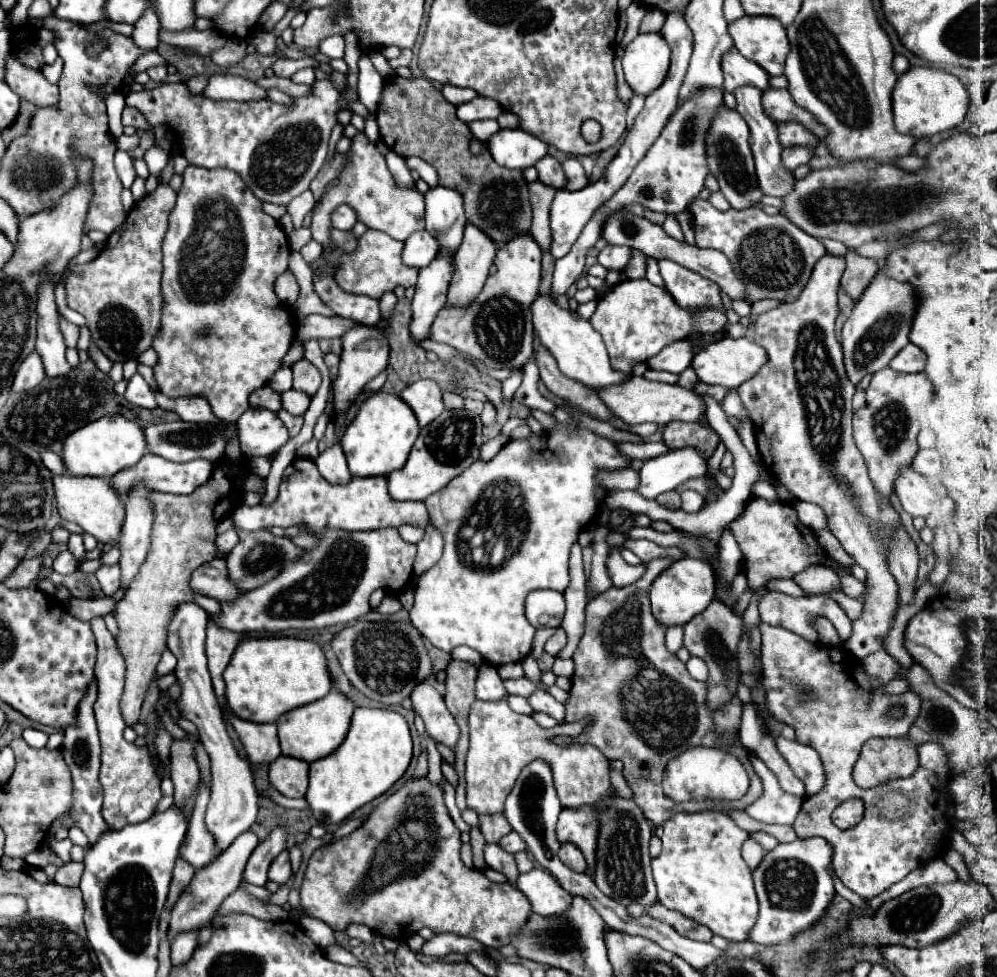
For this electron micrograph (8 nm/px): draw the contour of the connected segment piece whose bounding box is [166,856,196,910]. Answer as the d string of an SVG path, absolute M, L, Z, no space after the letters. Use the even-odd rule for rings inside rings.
M182 856L176 858L176 864L174 864L174 878L172 878L172 886L170 886L170 894L168 894L168 900L166 900L166 910L170 910L176 900L180 898L180 892L182 888L186 888L194 876L196 868L192 864L188 864Z

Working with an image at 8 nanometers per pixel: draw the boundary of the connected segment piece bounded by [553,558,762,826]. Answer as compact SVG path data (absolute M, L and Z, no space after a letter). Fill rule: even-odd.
M656 558L650 562L638 582L624 588L612 586L586 606L586 632L574 654L576 668L572 676L572 690L568 692L564 708L565 722L589 718L592 726L578 738L559 736L553 739L560 746L592 744L606 758L620 758L624 762L622 776L634 792L634 802L654 826L664 824L676 812L726 808L726 814L730 814L732 810L744 810L762 794L762 782L752 770L752 764L746 756L748 750L744 746L734 750L750 776L750 790L738 802L704 800L676 804L662 794L662 770L670 758L682 754L690 746L714 746L720 744L722 736L726 734L736 736L742 720L738 698L734 698L722 710L712 712L710 718L706 708L706 684L694 680L684 662L680 662L676 654L668 652L664 644L666 626L656 622L652 614L650 586L670 564L670 558Z

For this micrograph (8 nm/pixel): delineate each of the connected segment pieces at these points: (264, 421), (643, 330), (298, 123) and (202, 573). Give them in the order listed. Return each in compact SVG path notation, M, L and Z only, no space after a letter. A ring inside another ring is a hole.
M248 408L238 418L240 448L246 458L270 456L288 442L288 430L276 412L264 408Z
M624 280L616 284L608 294L598 298L598 306L590 322L604 338L614 370L622 370L630 376L636 364L646 362L648 358L656 356L664 346L686 338L694 330L706 334L720 332L726 324L726 314L714 308L700 314L690 314L678 308L674 298L670 298L668 290L658 288L648 280Z
M330 78L316 80L312 92L294 98L290 104L264 100L212 100L204 94L192 94L184 82L164 82L152 90L140 90L126 96L126 104L146 114L150 126L170 128L182 148L188 164L200 168L228 168L236 172L260 202L286 206L292 198L308 190L318 170L326 162L330 132L336 126L336 114L350 110L360 114L362 102L344 100Z
M214 558L214 562L206 562L206 566L194 570L194 574L190 576L190 588L198 594L216 598L218 602L234 600L236 596L240 596L236 586L228 580L226 562L222 558Z

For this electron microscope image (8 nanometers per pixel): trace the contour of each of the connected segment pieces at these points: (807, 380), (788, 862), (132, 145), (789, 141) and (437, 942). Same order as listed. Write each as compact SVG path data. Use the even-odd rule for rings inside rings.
M824 256L812 272L810 282L804 292L798 296L794 304L780 304L754 320L754 340L768 352L768 364L750 380L738 386L738 394L742 404L754 424L758 454L764 468L780 480L780 484L798 500L812 502L820 506L828 520L828 530L838 538L842 548L868 572L868 596L864 604L864 614L860 620L852 624L852 636L846 640L844 648L856 656L864 658L874 650L882 648L884 636L890 630L892 616L898 608L898 586L894 576L886 566L886 540L878 538L878 528L900 526L900 516L892 506L886 506L878 494L874 494L874 486L870 486L870 478L866 474L866 462L862 462L862 454L852 438L852 396L854 384L846 378L846 370L842 366L842 346L834 336L834 322L838 316L836 292L840 286L840 276L844 274L844 258Z
M818 836L778 844L764 856L752 876L756 894L760 896L760 918L750 932L750 940L756 944L778 946L792 942L796 934L808 930L824 918L836 896L832 882L832 846ZM770 896L774 896L774 900Z
M138 133L128 136L123 134L117 139L116 145L118 149L124 150L126 152L135 149L140 143L140 136Z
M776 122L776 126L778 126L778 140L782 148L790 148L790 146L816 148L820 142L814 132L810 132L806 126L798 122Z
M434 934L432 940L428 940L420 952L424 956L446 956L452 952L470 952L470 950L478 950L482 952L482 944L474 942L472 938L462 938L456 934Z

